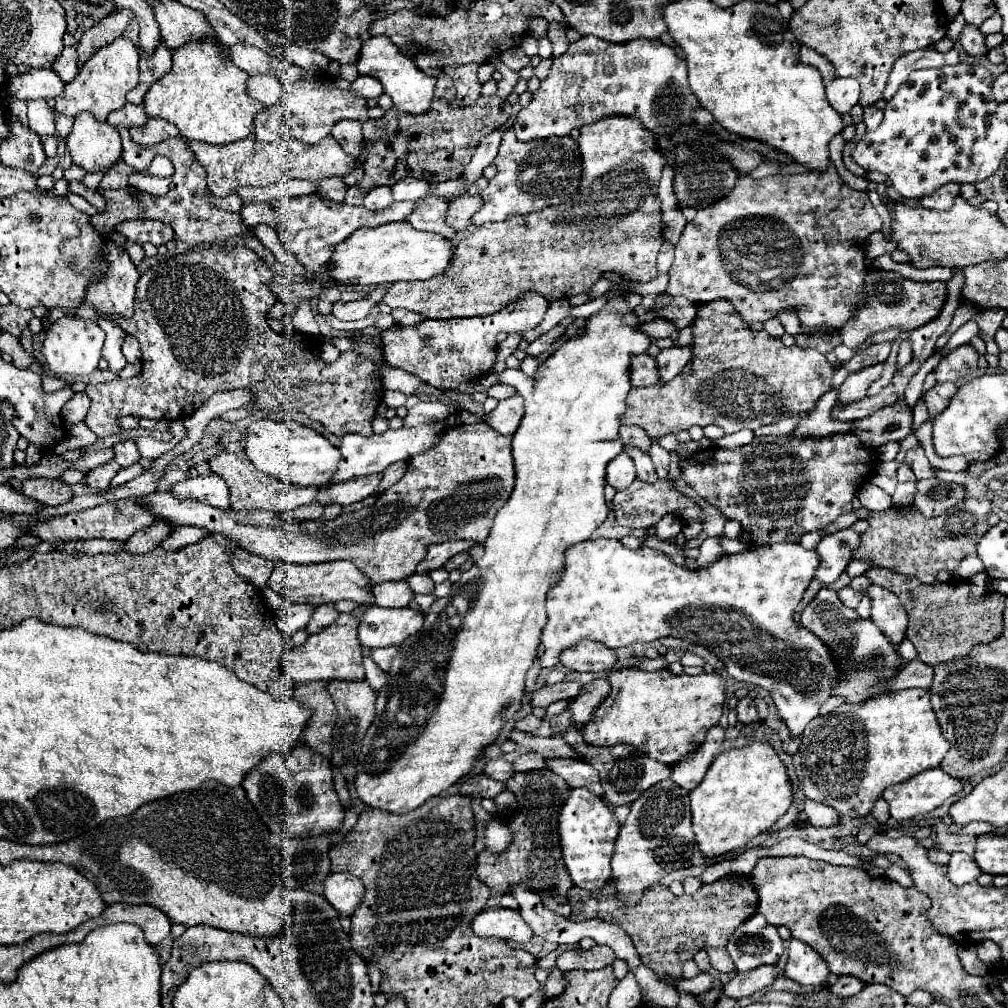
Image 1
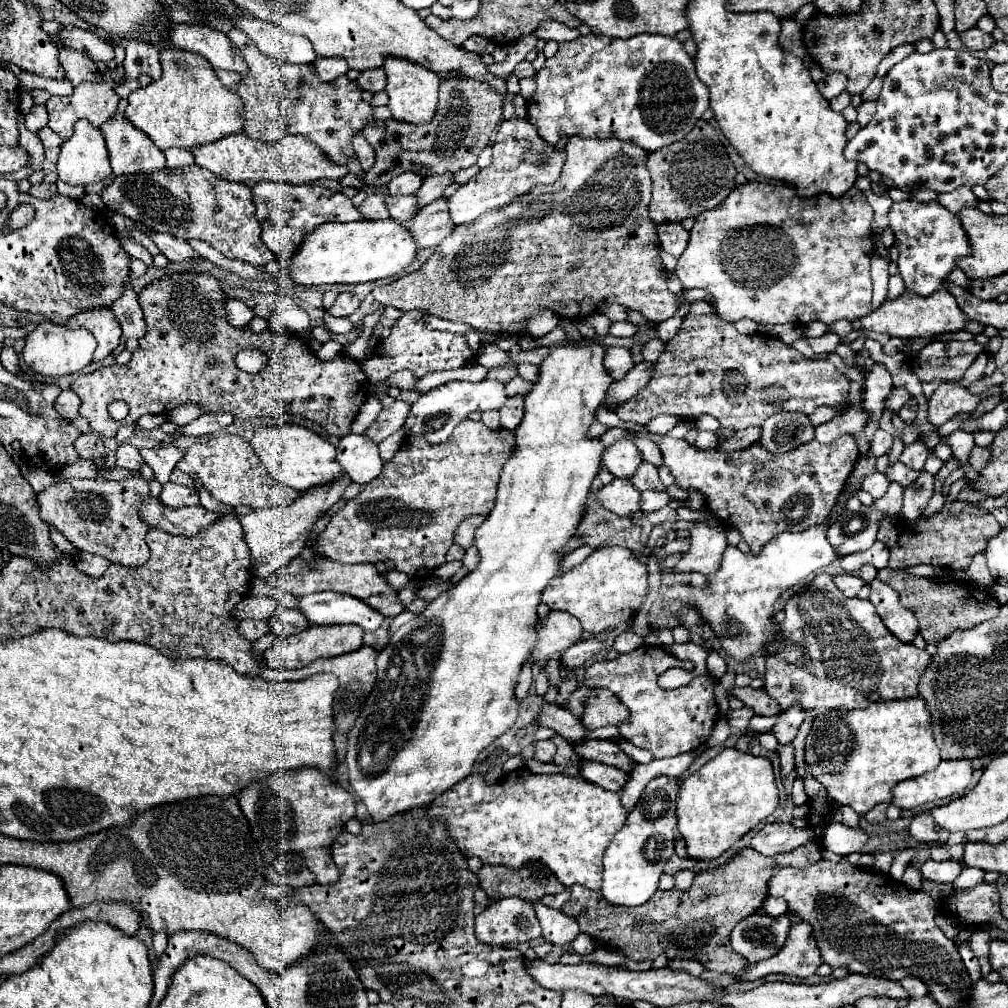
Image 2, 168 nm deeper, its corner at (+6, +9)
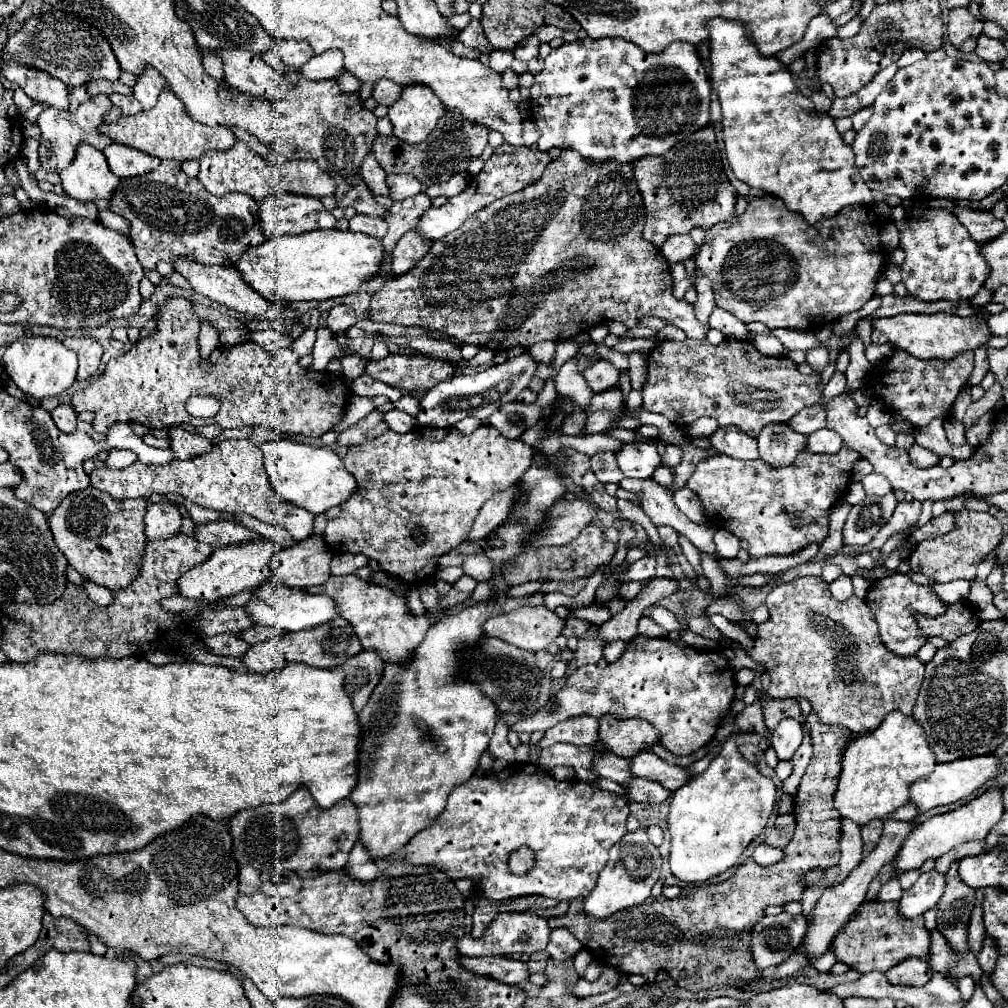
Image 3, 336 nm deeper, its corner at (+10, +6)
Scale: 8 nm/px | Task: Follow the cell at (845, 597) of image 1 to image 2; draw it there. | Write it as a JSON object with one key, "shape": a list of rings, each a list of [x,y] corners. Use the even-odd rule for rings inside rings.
{"shape":[[[843,573],[843,575],[837,575],[837,577],[835,577],[835,585],[841,589],[843,595],[847,595],[847,597],[857,597],[857,593],[859,593],[859,589],[865,585],[865,581],[859,579],[859,577],[853,577],[853,575]]]}

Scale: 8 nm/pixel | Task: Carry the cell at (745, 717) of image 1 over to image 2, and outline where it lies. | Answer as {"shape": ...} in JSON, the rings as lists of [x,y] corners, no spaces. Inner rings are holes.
{"shape":[[[751,685],[747,687],[733,687],[729,691],[729,695],[741,699],[745,703],[745,707],[751,707],[755,711],[755,715],[765,715],[765,717],[773,717],[781,713],[781,707],[775,699],[769,699],[765,689],[753,689]]]}

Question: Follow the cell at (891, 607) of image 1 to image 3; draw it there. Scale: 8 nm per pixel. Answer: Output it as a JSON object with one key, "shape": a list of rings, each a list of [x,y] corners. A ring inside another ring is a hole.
{"shape":[[[891,574],[887,578],[879,578],[871,584],[867,592],[867,604],[871,606],[875,620],[879,624],[879,636],[881,642],[897,656],[915,656],[917,650],[925,644],[925,634],[919,630],[915,624],[914,614],[919,613],[924,616],[937,616],[945,610],[945,602],[929,588],[917,586],[911,582],[905,574]]]}

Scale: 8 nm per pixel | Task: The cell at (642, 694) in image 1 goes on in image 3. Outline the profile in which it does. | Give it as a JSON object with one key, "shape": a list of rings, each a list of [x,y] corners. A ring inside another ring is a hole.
{"shape":[[[637,636],[633,638],[623,656],[607,664],[605,668],[587,664],[579,666],[575,674],[567,676],[565,686],[555,694],[555,702],[547,702],[541,710],[537,710],[533,716],[521,718],[511,726],[513,732],[535,732],[535,730],[549,730],[559,722],[577,718],[577,716],[595,716],[601,718],[605,714],[613,714],[615,718],[643,718],[647,720],[657,732],[659,732],[659,744],[669,750],[675,756],[687,756],[709,744],[725,720],[731,702],[733,702],[733,690],[735,690],[735,680],[733,680],[733,670],[729,662],[717,654],[717,652],[697,652],[697,648],[691,648],[683,642],[673,642],[669,638],[647,638],[647,636]]]}

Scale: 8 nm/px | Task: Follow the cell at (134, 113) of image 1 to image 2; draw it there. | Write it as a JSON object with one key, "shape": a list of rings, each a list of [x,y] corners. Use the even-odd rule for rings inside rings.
{"shape":[[[127,99],[119,101],[117,115],[101,125],[101,133],[107,141],[109,159],[115,175],[125,173],[153,173],[165,169],[165,155],[155,143],[135,129],[125,117],[123,111],[127,107]]]}

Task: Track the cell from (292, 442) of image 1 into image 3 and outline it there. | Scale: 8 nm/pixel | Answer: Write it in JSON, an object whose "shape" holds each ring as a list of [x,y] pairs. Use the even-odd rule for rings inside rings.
{"shape":[[[275,440],[259,444],[265,458],[265,470],[271,488],[285,500],[293,502],[299,508],[309,510],[311,514],[323,514],[331,506],[339,506],[357,490],[357,482],[353,474],[347,472],[341,458],[331,448],[315,448],[307,444],[299,444],[293,440]]]}

